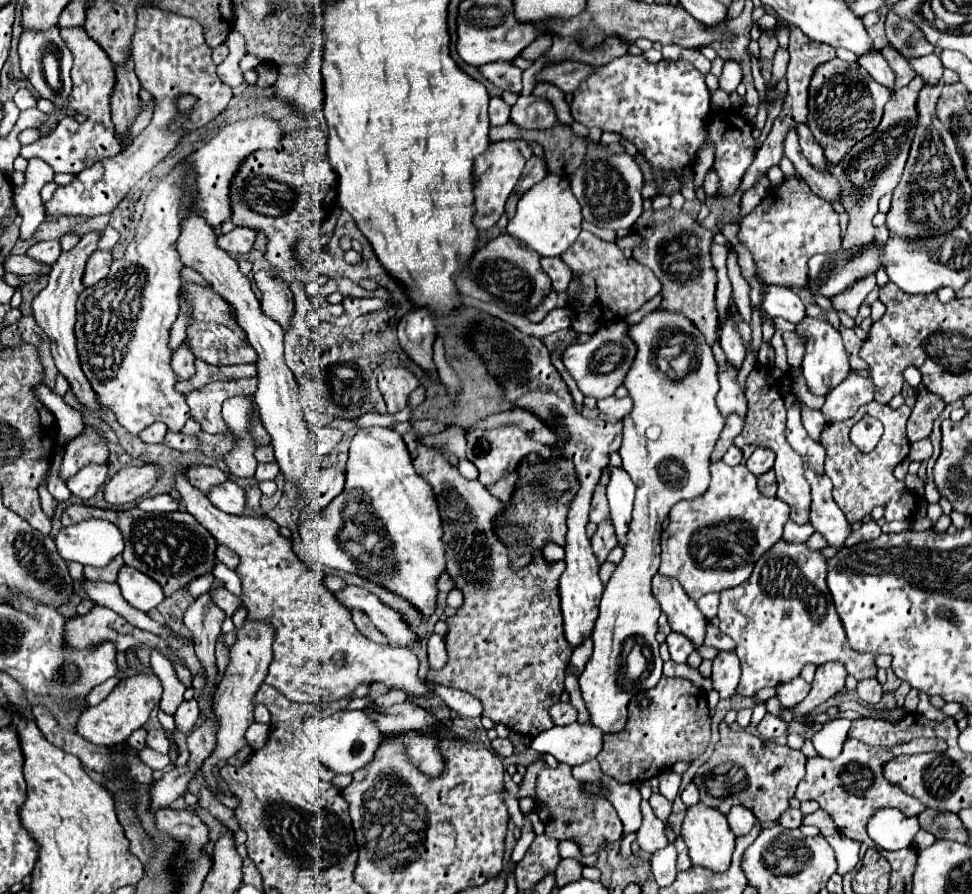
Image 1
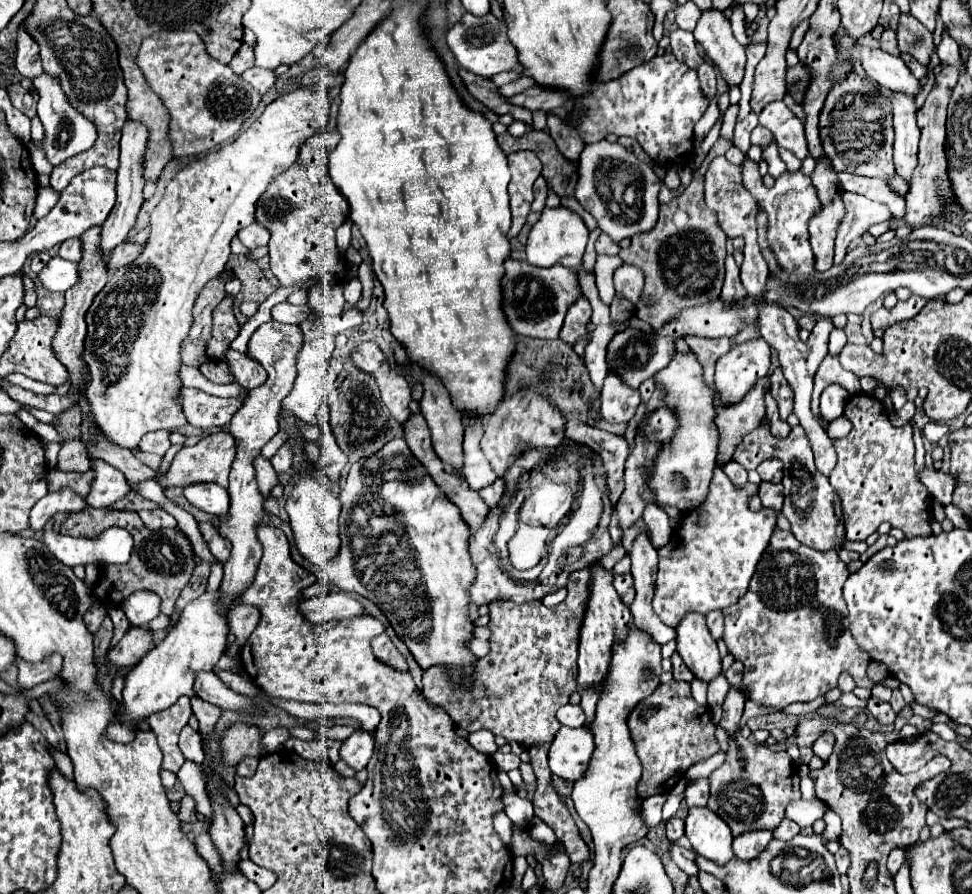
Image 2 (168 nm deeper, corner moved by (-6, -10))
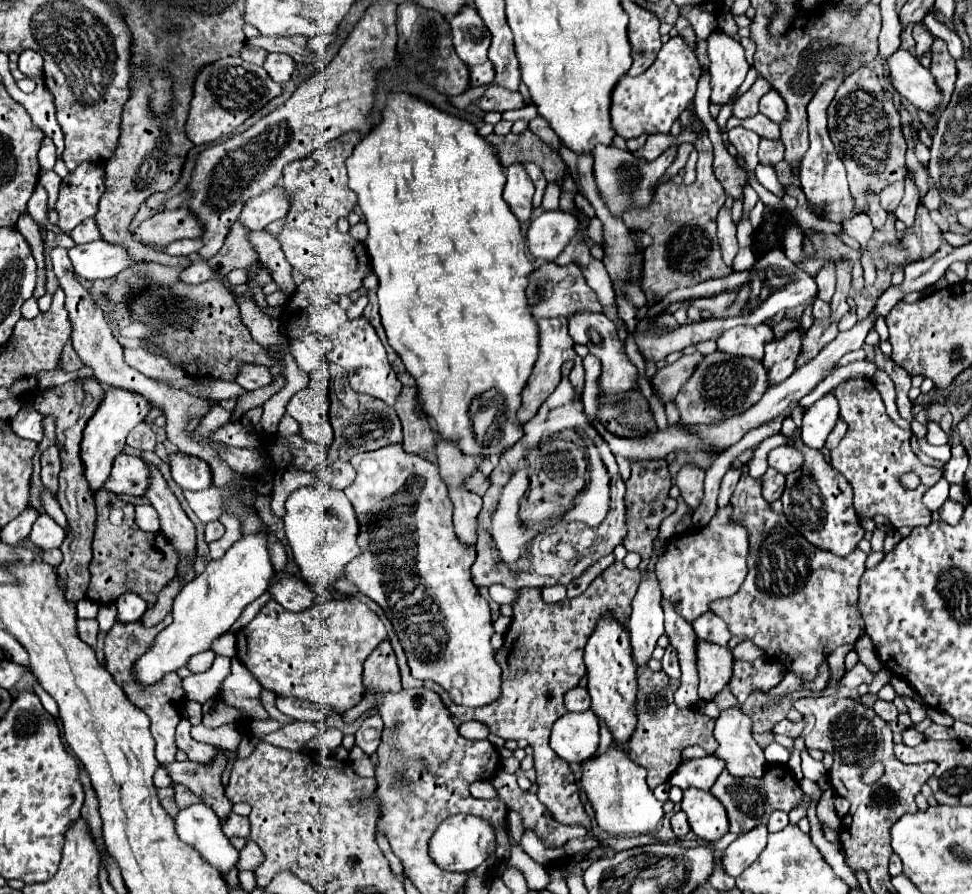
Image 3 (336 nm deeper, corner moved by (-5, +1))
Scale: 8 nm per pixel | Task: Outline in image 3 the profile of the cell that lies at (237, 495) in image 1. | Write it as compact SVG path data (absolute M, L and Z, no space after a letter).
M168 454L174 482L182 490L204 490L210 486L210 466L194 456Z

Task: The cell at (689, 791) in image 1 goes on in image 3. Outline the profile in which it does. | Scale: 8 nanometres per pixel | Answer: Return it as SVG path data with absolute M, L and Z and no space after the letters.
M716 756L682 760L668 782L670 786L678 786L682 790L692 788L692 786L700 790L710 790L716 778L722 774L722 770L724 770L724 764Z

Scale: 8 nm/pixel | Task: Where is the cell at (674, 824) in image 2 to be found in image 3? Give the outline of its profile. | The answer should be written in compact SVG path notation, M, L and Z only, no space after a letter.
M678 810L678 812L674 812L674 816L672 816L672 830L674 830L674 834L676 834L676 838L684 838L688 832L690 832L690 824L688 824L688 820L686 820L686 814L682 812L682 810Z

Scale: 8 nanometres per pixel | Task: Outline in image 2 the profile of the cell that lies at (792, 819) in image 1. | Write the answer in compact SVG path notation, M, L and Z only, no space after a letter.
M783 819L781 825L773 831L773 837L783 839L783 841L791 841L797 833L799 833L799 825L795 821L791 821L791 819Z

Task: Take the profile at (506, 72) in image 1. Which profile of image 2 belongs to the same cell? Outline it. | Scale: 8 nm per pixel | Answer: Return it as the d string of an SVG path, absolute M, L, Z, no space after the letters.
M459 69L459 75L463 77L463 81L465 81L467 89L471 91L471 95L477 97L483 105L487 105L489 109L493 109L499 115L511 113L513 119L531 123L531 111L527 111L527 107L517 107L517 105L509 103L509 99L499 93L499 87L491 79L471 75L469 71L463 71L463 69Z

